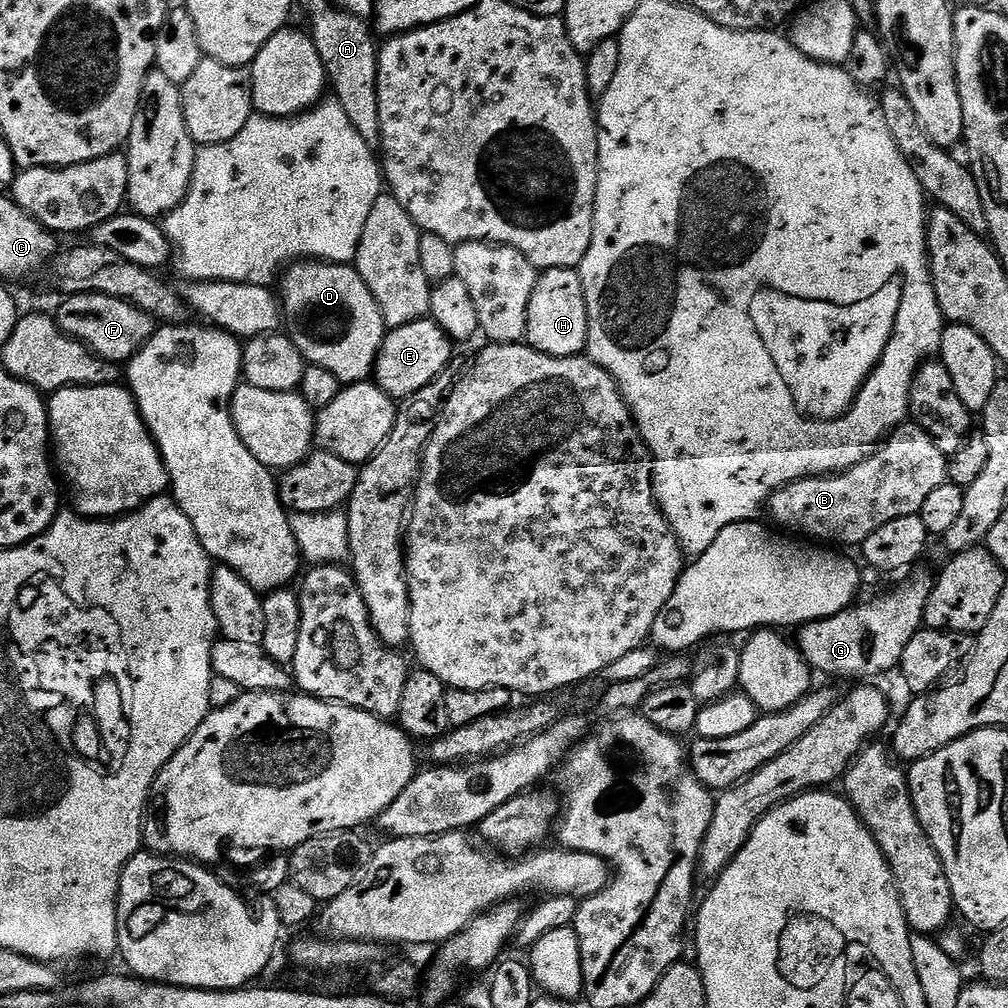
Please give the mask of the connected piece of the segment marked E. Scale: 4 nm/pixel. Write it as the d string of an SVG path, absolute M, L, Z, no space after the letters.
M431 318L415 320L401 328L393 328L385 335L384 346L376 357L375 383L393 400L399 402L410 394L422 390L435 376L449 367L453 341Z

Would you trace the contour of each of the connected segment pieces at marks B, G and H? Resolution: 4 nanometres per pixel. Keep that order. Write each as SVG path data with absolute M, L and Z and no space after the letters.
M905 422L899 428L892 429L890 435L879 441L869 452L872 453L861 464L840 470L845 472L807 474L781 484L768 497L766 512L781 524L779 525L781 529L789 533L801 532L804 538L811 538L816 542L833 540L836 544L863 546L866 538L870 538L870 534L878 530L878 526L894 522L894 518L917 515L922 510L922 502L926 502L927 496L948 480L948 456L945 449L932 440L930 434L926 434L926 430L922 430L915 422Z
M920 572L897 586L893 592L834 614L825 620L799 625L795 643L809 668L824 676L837 676L840 680L868 682L871 676L899 669L906 645L914 634L924 628L926 602L932 593L933 577Z
M549 268L536 278L528 307L527 343L551 356L578 356L588 347L588 311L580 273L574 268Z

